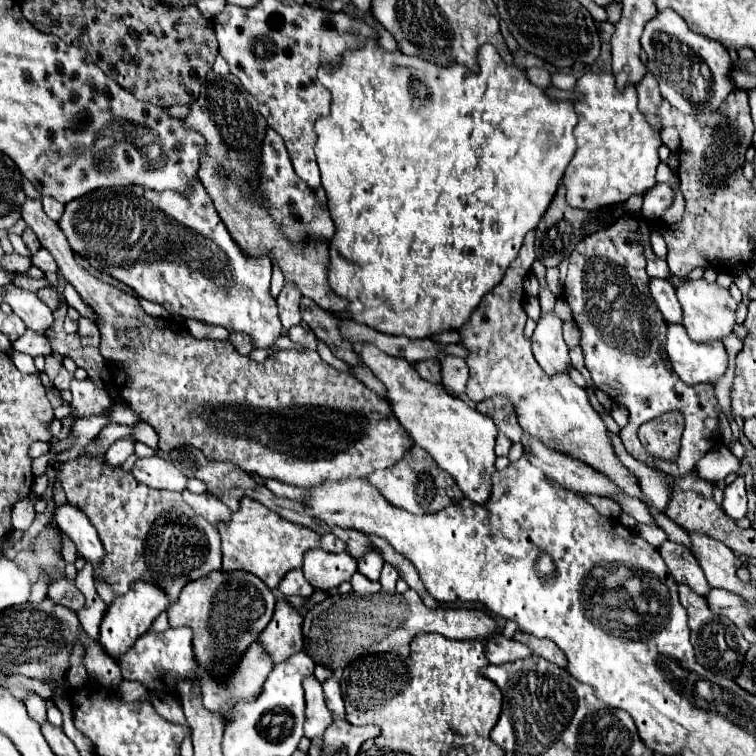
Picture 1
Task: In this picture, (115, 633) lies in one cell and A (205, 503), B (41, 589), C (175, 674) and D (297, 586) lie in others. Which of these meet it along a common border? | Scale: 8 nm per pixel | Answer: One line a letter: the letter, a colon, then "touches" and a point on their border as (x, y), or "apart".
A: apart
B: apart
C: touches (131, 644)
D: apart

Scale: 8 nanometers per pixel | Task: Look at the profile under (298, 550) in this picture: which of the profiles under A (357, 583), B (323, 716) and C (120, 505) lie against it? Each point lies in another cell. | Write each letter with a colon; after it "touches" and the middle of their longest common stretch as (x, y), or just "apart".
A: apart
B: apart
C: touches (220, 546)

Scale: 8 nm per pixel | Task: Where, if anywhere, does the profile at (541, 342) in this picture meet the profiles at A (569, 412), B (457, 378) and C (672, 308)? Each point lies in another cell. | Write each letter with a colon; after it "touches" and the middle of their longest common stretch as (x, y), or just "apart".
A: touches (539, 363)
B: apart
C: apart

